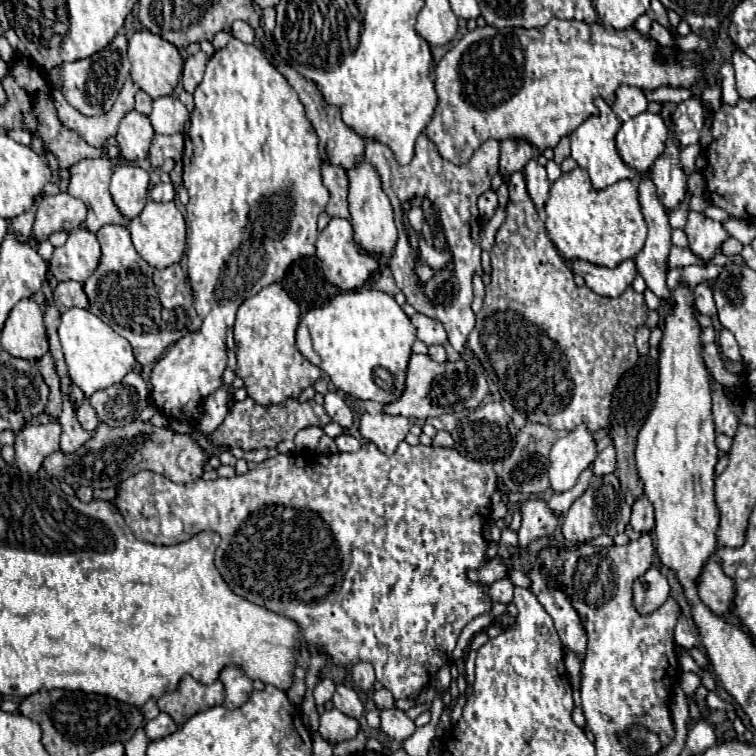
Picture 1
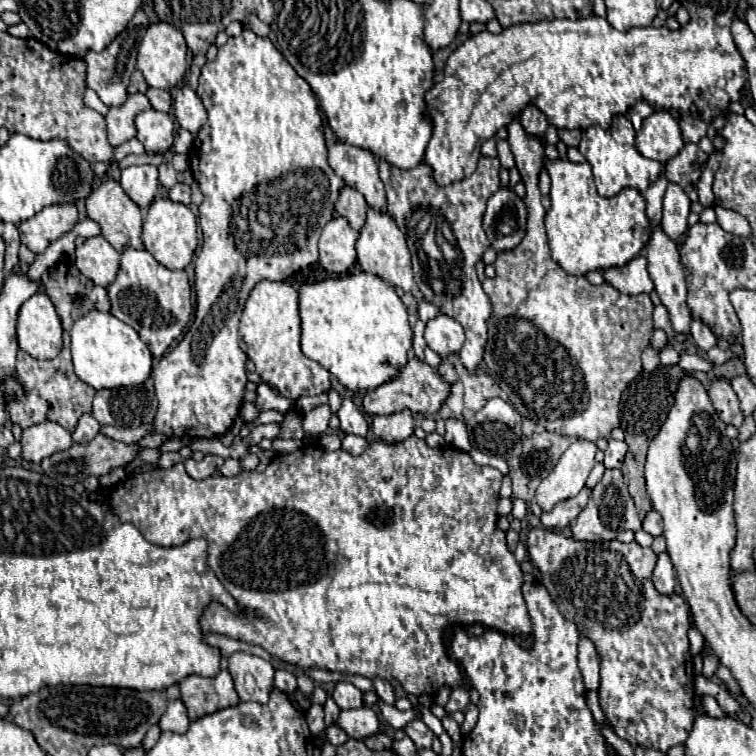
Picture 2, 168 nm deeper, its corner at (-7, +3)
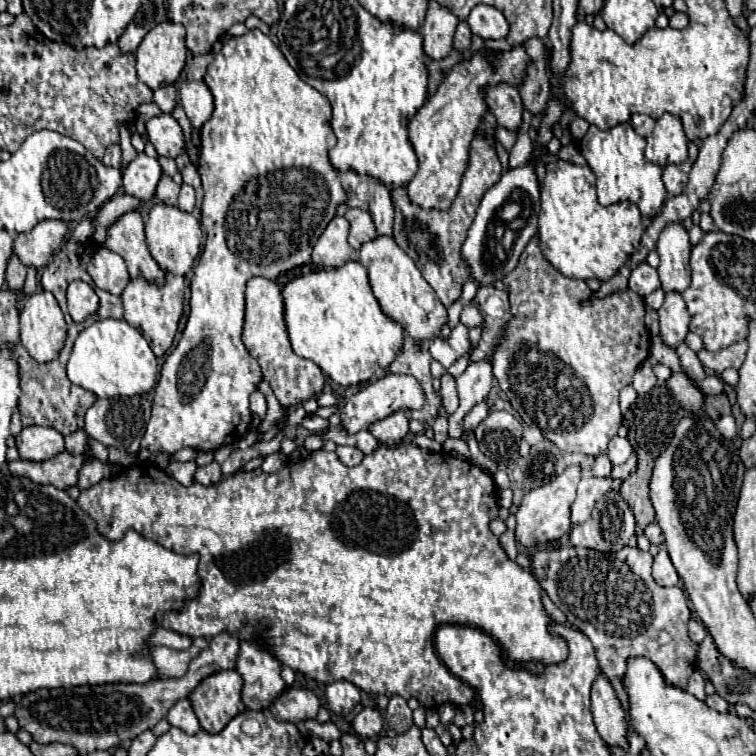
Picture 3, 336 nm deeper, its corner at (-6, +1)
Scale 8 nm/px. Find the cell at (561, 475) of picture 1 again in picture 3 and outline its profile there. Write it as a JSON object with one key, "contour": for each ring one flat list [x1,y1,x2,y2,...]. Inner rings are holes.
{"contour":[[578,467,566,469,562,475,558,475,550,485,544,485,540,489,532,489,524,495,518,513,516,513,516,541,524,547,544,547,552,541,558,541,562,535,566,535,572,529,570,521,570,507,576,499,576,485,582,477,582,471]]}

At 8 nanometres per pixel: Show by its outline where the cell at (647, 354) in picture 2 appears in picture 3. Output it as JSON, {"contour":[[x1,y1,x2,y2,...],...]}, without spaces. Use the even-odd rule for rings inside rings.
{"contour":[[644,361,644,363,638,367,632,385,634,385,634,389,638,391,640,397,644,397,646,393,652,391,652,387,656,385,656,375,652,373,652,365,650,365,648,361]]}

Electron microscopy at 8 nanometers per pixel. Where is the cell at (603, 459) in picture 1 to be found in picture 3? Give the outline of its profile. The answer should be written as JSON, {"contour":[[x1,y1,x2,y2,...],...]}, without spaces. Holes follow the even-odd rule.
{"contour":[[614,437,608,445,608,457,614,465,622,465,628,461,628,457,632,455,632,445,628,439,624,437]]}

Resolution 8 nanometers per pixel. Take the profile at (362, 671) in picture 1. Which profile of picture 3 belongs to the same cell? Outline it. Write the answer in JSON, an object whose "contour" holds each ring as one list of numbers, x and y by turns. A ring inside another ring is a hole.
{"contour":[[394,695,390,697,390,703,388,703,388,709,384,713,384,719,388,723,388,727,400,735,400,733,406,733,410,727,412,727,412,711,406,703,406,699]]}

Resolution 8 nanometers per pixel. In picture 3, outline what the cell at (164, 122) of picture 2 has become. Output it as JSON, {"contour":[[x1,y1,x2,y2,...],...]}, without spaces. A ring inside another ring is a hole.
{"contour":[[164,113,162,117,150,119,146,123,146,131,148,131,148,137,150,137,152,145,156,147,158,155,176,159,178,155,182,155,186,151,184,131,172,115]]}

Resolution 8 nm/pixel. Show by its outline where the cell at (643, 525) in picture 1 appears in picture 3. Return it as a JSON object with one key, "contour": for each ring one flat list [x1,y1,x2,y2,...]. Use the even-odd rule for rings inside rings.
{"contour":[[650,523,650,525,646,527,644,535,646,535,646,537,648,537,648,541,650,541,650,543,654,543,654,545,662,545,662,543,664,543,662,529,660,529,656,523]]}

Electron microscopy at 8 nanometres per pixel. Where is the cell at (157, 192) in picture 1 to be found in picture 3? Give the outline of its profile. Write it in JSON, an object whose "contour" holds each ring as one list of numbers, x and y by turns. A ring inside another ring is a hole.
{"contour":[[182,185,182,189,180,189,180,197,178,197,178,207,180,207,182,211,188,211,188,213,192,213,192,209,194,209,194,203,196,203,194,189,192,189,190,185]]}

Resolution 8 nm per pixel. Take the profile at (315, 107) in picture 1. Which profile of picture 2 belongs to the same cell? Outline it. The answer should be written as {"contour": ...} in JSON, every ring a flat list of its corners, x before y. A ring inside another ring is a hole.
{"contour":[[335,139,329,143,329,165,349,187,363,193,369,207,385,209,385,189,379,179,377,159,371,151]]}

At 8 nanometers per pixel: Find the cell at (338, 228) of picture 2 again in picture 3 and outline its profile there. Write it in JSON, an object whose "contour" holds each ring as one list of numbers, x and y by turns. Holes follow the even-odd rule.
{"contour":[[334,217,316,241,312,249,312,261,322,269,330,269,344,265,352,257,350,253,352,249,348,245,348,221,344,217]]}

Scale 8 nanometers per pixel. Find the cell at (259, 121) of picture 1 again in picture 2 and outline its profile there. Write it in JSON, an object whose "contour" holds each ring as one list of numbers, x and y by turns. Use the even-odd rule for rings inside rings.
{"contour":[[245,29,239,37,229,37,229,41,219,47,217,59,203,65,197,95,209,115,207,123,197,133,201,141,197,161,191,161,193,177,203,193,203,203,199,205,203,245,195,259,197,313,193,327,187,331,183,341,165,353,153,367,155,395,159,401,153,425,157,433,165,433,167,437,211,439,221,437,233,425,243,401,247,377,245,353,241,351,237,339,237,325,249,293,263,279,285,281,295,271,319,259,317,241,323,227,333,219,333,205,345,183,327,165,323,121,317,109,319,105,315,93,267,37,257,37,249,29],[251,197,255,201,251,201],[231,215,233,227,237,227,233,231,233,241,229,227],[251,223,255,223,255,231],[243,227,249,231,247,243],[237,231,241,231,239,237]]}

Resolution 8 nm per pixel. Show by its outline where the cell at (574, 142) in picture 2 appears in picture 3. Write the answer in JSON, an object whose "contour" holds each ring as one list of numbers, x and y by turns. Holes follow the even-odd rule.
{"contour":[[576,117,576,119,572,121,572,125,570,125,570,131,572,131,574,139,582,139,582,137,584,137,584,133,588,131,588,127,590,127,590,123,588,123,586,119]]}

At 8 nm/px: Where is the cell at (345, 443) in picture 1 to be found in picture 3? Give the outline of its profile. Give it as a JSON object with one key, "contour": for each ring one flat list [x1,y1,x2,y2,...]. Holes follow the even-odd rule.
{"contour":[[338,447,336,449,336,455,338,459,348,465,348,467,354,467,354,465,360,465,362,459,364,459,364,453,358,449,358,447]]}

